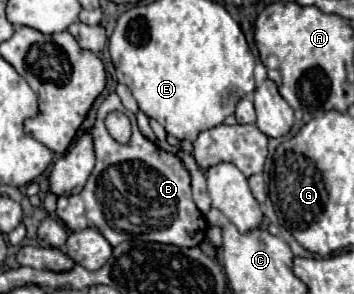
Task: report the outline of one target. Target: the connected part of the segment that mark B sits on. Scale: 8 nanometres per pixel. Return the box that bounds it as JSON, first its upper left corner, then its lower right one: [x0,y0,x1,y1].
[56,92,208,248]

